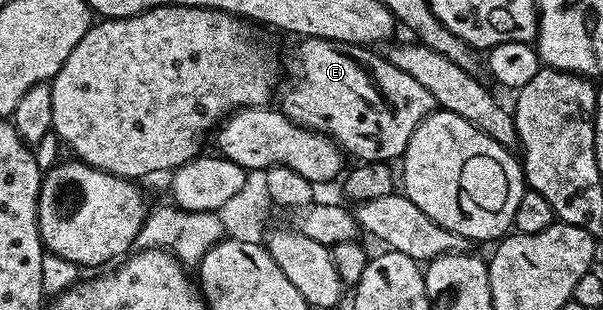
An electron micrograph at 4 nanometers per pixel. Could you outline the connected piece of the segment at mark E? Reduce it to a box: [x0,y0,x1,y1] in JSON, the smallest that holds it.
[283,38,436,163]

